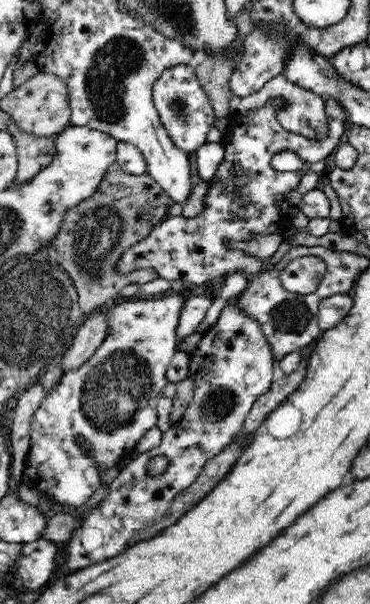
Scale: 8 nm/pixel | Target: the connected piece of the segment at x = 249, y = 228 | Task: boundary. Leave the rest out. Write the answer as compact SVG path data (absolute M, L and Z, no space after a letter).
M270 99L257 111L230 114L227 133L223 133L220 140L225 148L225 159L210 181L201 215L191 220L183 215L169 215L147 237L121 254L114 268L123 275L136 269L154 269L160 279L183 281L187 289L201 287L216 277L227 278L239 271L245 273L246 278L252 278L264 269L265 261L253 259L242 250L227 248L225 241L245 241L261 232L283 237L285 226L292 223L289 215L283 214L278 207L286 194L299 185L302 173L277 171L270 162L275 153L287 149L309 164L324 160L339 145L348 124L336 99L327 99L324 110L329 131L320 140L285 130L270 105Z

